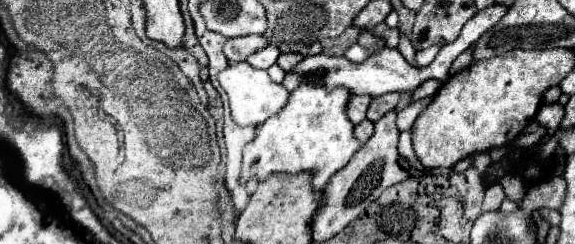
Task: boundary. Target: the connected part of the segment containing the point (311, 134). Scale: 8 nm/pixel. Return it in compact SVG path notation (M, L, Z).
M298 85L288 99L288 105L266 123L260 125L260 131L252 143L244 149L242 175L240 181L258 177L266 179L272 173L314 173L314 189L326 187L330 177L342 169L350 157L362 147L362 141L354 137L354 123L346 117L346 105L350 103L348 89L322 89L322 85Z

